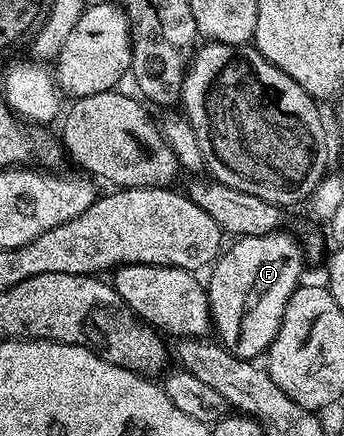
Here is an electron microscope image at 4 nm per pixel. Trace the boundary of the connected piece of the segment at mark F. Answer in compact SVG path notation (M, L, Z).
M277 230L261 236L239 237L233 243L236 245L229 252L227 249L211 265L212 277L206 280L206 287L208 305L212 315L212 328L220 335L217 336L219 343L240 360L255 361L267 353L272 340L278 334L278 326L282 322L282 314L286 310L290 298L296 293L296 289L301 287L300 275L304 272L306 256L302 251L301 241L299 244L290 233L284 231Z

